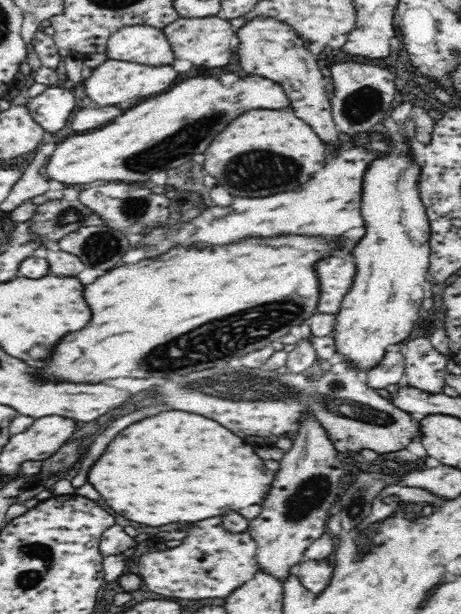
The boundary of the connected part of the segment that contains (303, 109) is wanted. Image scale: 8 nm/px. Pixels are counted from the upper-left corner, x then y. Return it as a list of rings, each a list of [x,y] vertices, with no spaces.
[[[256,16],[238,30],[238,38],[240,38],[238,44],[240,66],[252,76],[262,76],[282,84],[286,96],[290,98],[294,114],[306,120],[320,136],[320,140],[324,140],[326,144],[338,144],[340,132],[336,130],[330,99],[326,95],[324,80],[327,74],[322,76],[324,72],[320,72],[314,54],[306,48],[304,40],[294,32],[294,28],[274,18]]]

